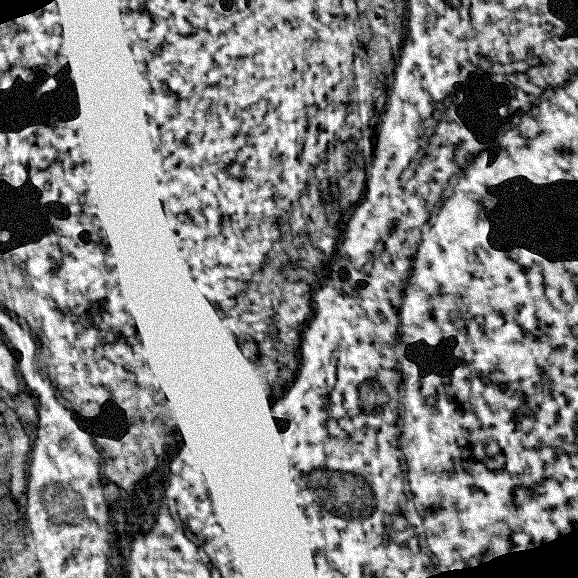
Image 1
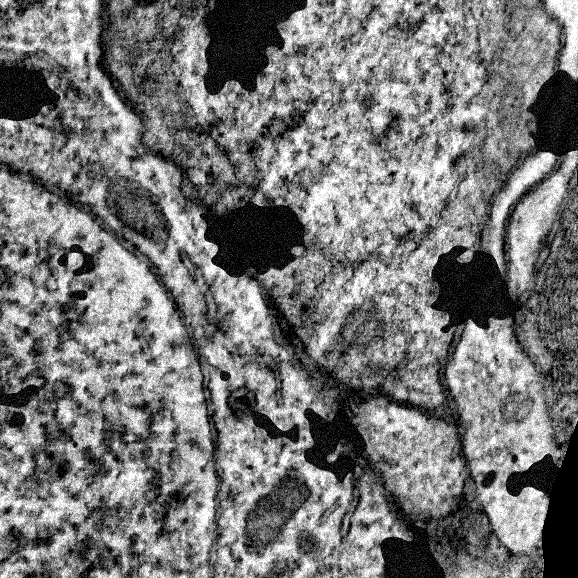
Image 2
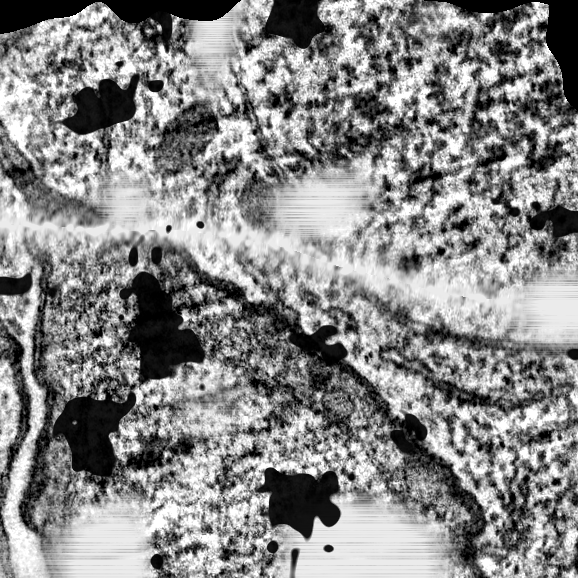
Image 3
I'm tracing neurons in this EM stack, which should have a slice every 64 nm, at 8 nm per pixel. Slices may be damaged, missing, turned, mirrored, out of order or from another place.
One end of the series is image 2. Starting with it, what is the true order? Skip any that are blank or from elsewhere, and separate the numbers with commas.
2, 1, 3

